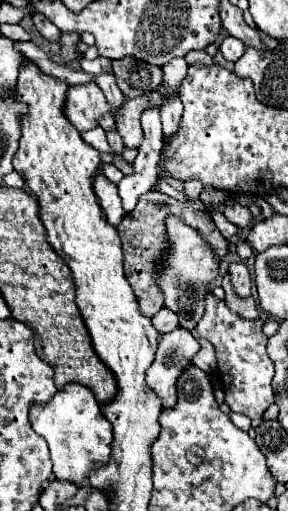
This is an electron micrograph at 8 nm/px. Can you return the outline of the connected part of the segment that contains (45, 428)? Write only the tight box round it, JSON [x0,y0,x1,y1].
[29,383,111,485]

